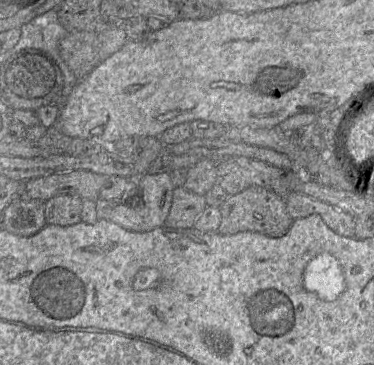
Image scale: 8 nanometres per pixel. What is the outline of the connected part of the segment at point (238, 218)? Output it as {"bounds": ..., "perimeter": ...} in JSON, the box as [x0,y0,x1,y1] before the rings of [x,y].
{"bounds":[217,186,294,238],"perimeter":[[[250,186],[238,194],[229,196],[219,210],[221,221],[217,232],[222,235],[253,231],[279,238],[288,232],[294,221],[286,210],[285,197],[260,186]]]}

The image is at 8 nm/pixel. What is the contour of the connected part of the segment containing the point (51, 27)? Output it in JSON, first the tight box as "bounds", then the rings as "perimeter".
{"bounds":[11,9,78,103],"perimeter":[[[51,9],[34,17],[21,26],[21,36],[11,52],[19,53],[25,49],[38,49],[49,54],[61,69],[64,76],[62,103],[78,78],[68,68],[59,54],[59,43],[68,34],[68,31],[59,22],[57,9]]]}

